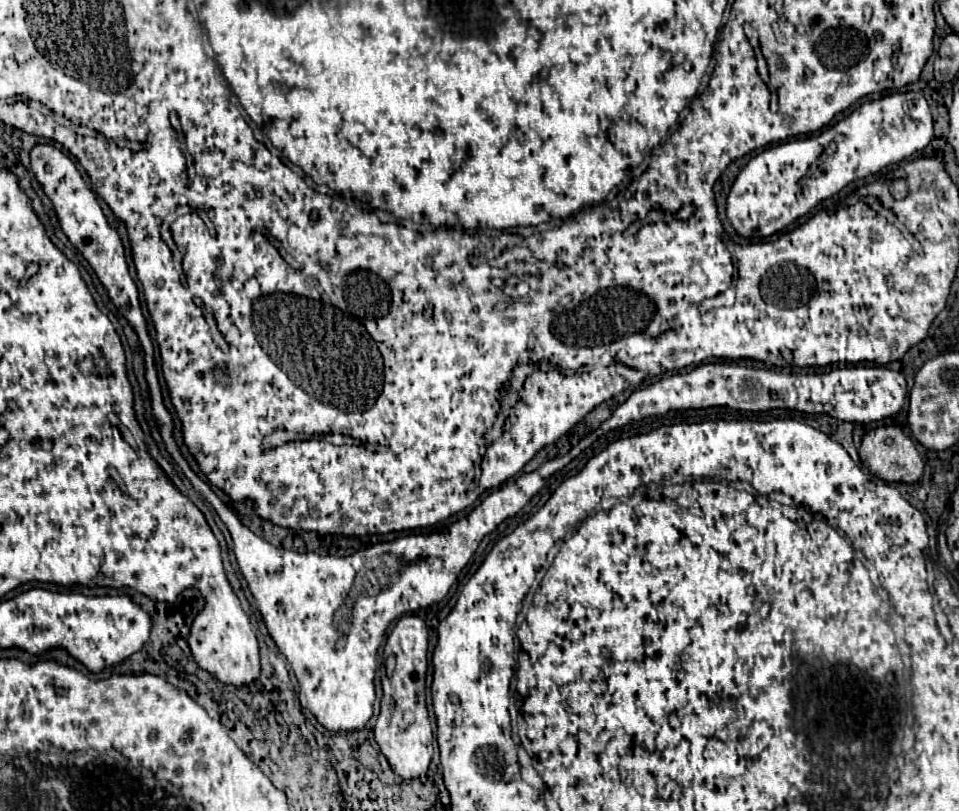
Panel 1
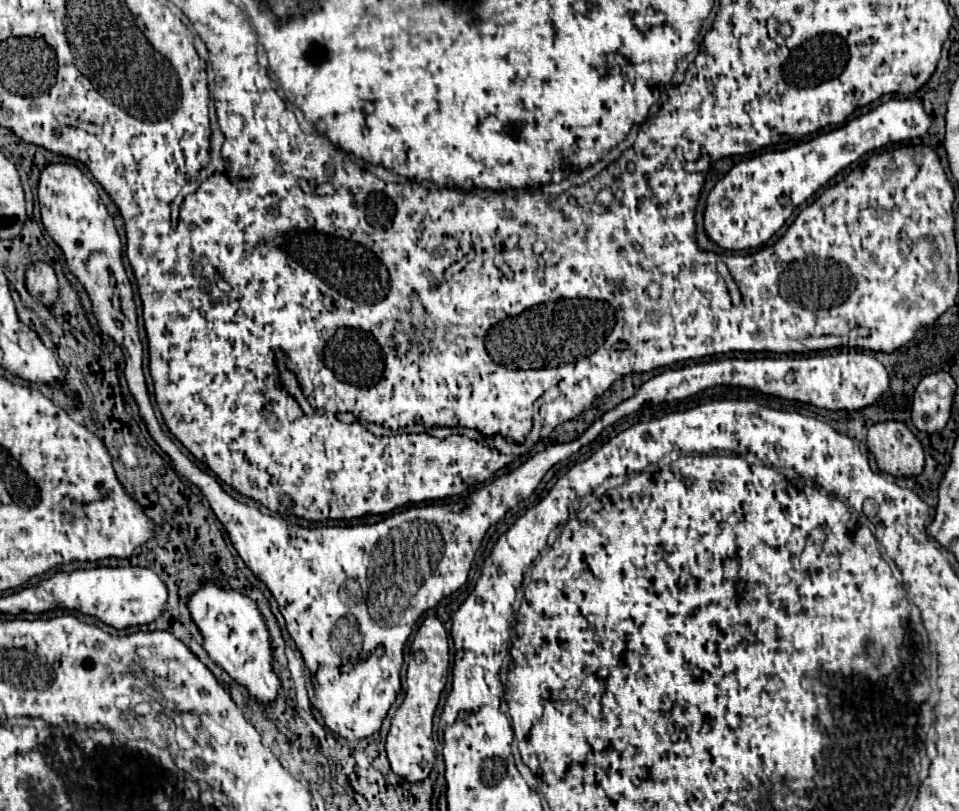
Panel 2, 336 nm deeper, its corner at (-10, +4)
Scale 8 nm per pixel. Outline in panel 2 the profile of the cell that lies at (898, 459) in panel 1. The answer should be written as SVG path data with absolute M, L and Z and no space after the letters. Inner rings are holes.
M900 421L876 423L868 429L868 449L878 469L894 477L920 475L924 467L924 449L914 433Z

